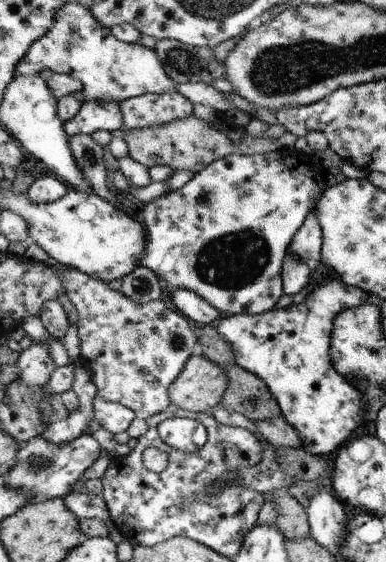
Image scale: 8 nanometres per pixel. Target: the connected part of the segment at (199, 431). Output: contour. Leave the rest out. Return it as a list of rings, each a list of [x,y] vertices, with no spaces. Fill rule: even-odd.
[[[175,418],[158,427],[160,438],[182,445],[186,453],[197,453],[207,441],[206,428],[195,419]]]

